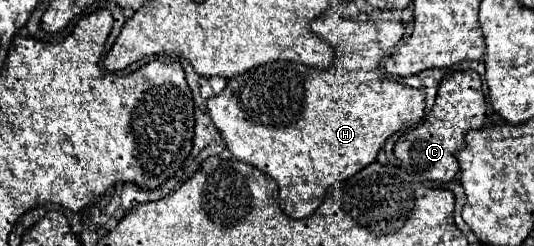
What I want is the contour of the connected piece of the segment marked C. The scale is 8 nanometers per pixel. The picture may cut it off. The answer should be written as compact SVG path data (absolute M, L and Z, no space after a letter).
M451 71L439 83L437 99L427 119L415 129L403 133L395 143L395 157L421 177L429 181L451 181L459 173L455 151L465 147L465 135L469 129L481 129L485 121L485 95L481 91L481 77L477 71Z

